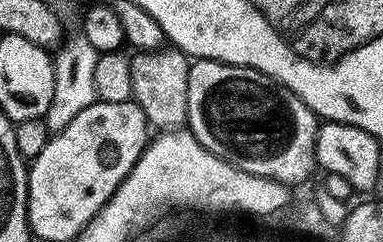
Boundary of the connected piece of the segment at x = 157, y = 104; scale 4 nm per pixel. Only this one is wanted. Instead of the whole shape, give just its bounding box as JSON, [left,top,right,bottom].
[130,48,191,131]

